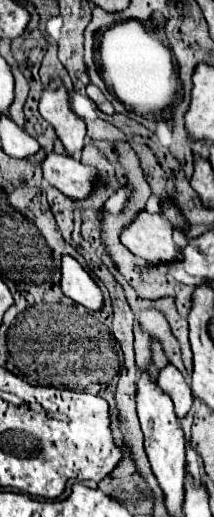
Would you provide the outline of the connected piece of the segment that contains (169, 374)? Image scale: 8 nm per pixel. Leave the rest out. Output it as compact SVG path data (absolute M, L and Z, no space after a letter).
M168 364L164 370L160 370L158 374L158 386L172 396L174 406L176 406L176 416L184 418L188 414L188 410L192 408L192 390L186 384L184 376L178 372L176 366Z

